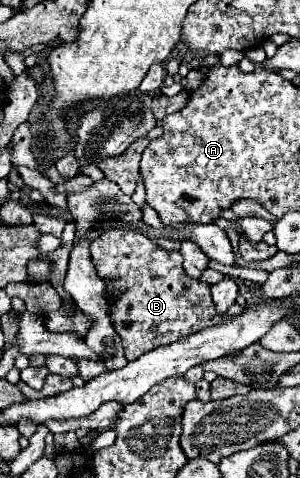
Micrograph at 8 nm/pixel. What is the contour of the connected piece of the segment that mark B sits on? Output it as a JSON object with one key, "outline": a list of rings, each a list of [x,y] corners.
{"outline":[[[132,228],[104,232],[90,244],[90,252],[98,276],[112,288],[112,326],[122,338],[128,360],[140,358],[154,348],[178,342],[194,332],[218,326],[246,312],[246,304],[234,302],[220,314],[212,300],[210,286],[184,272],[180,252],[166,252]]]}

